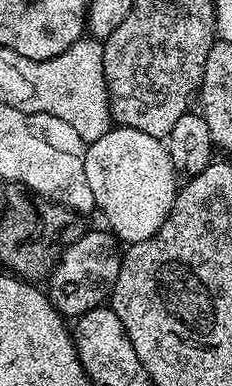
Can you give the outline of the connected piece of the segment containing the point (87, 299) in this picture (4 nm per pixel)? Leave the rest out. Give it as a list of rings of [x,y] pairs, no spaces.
[[[105,228],[86,229],[83,237],[62,252],[61,259],[47,279],[47,293],[53,307],[66,319],[76,320],[88,310],[106,305],[117,283],[122,257],[123,250],[116,235]]]

